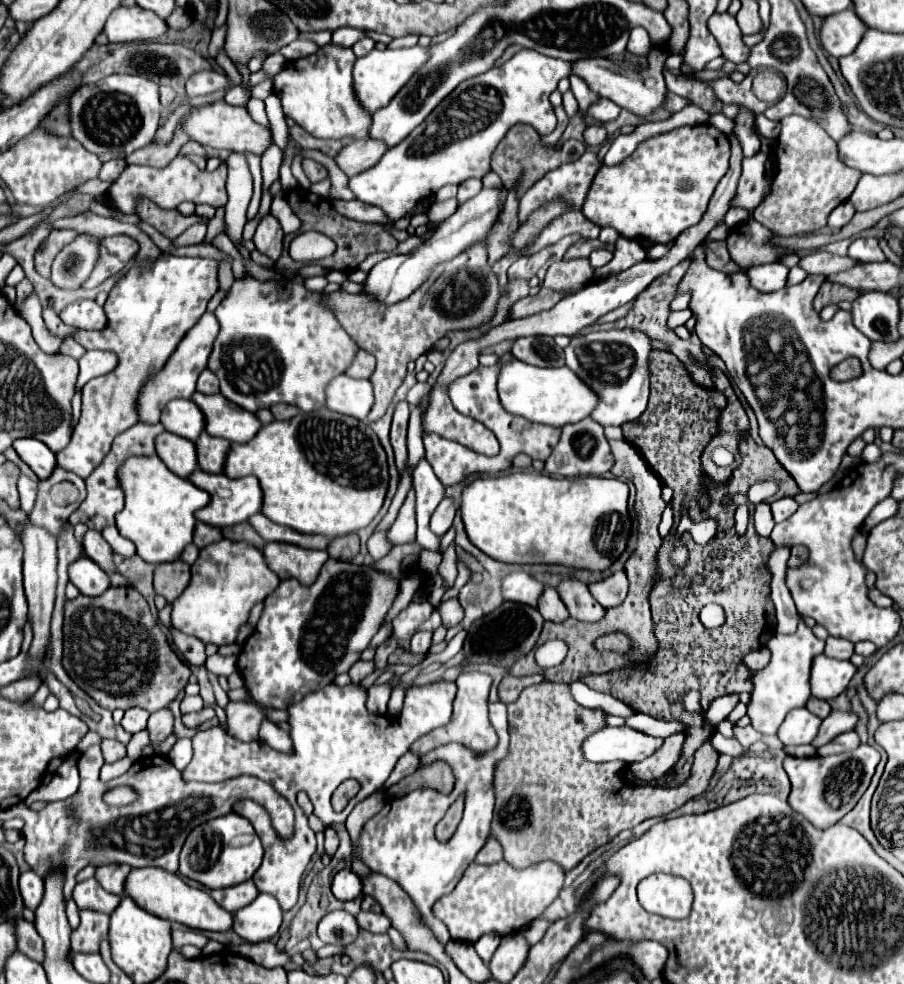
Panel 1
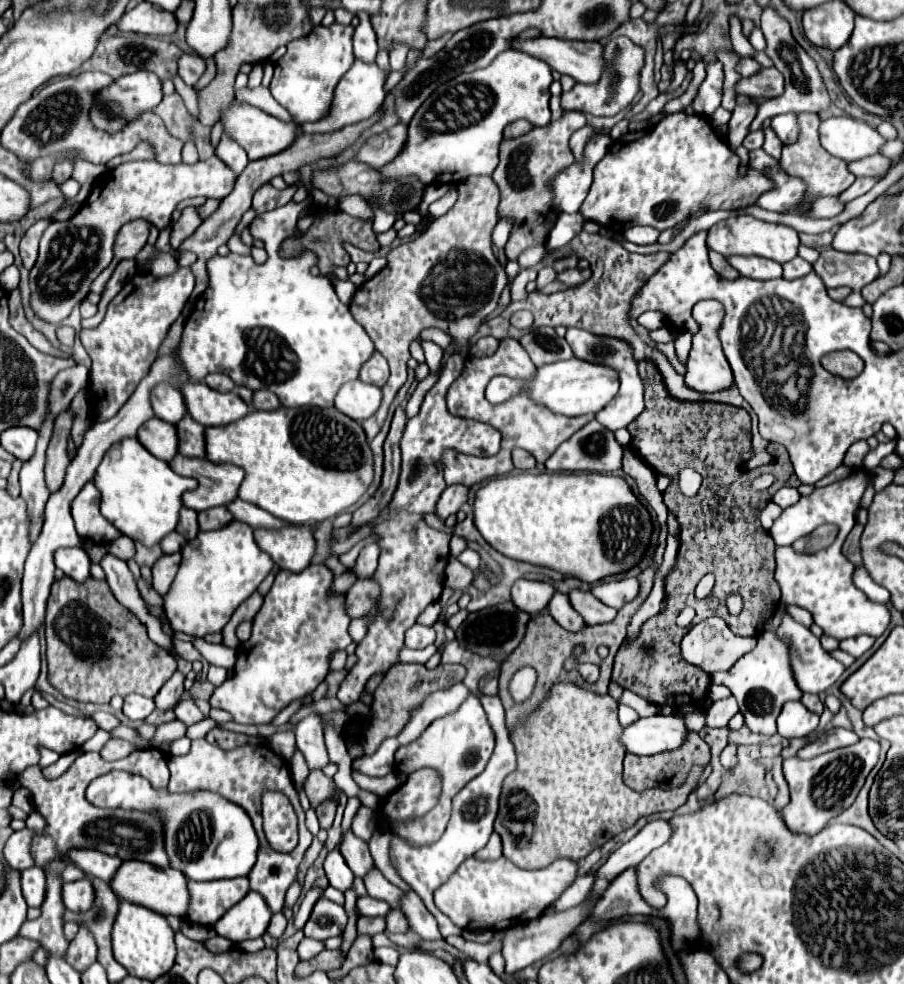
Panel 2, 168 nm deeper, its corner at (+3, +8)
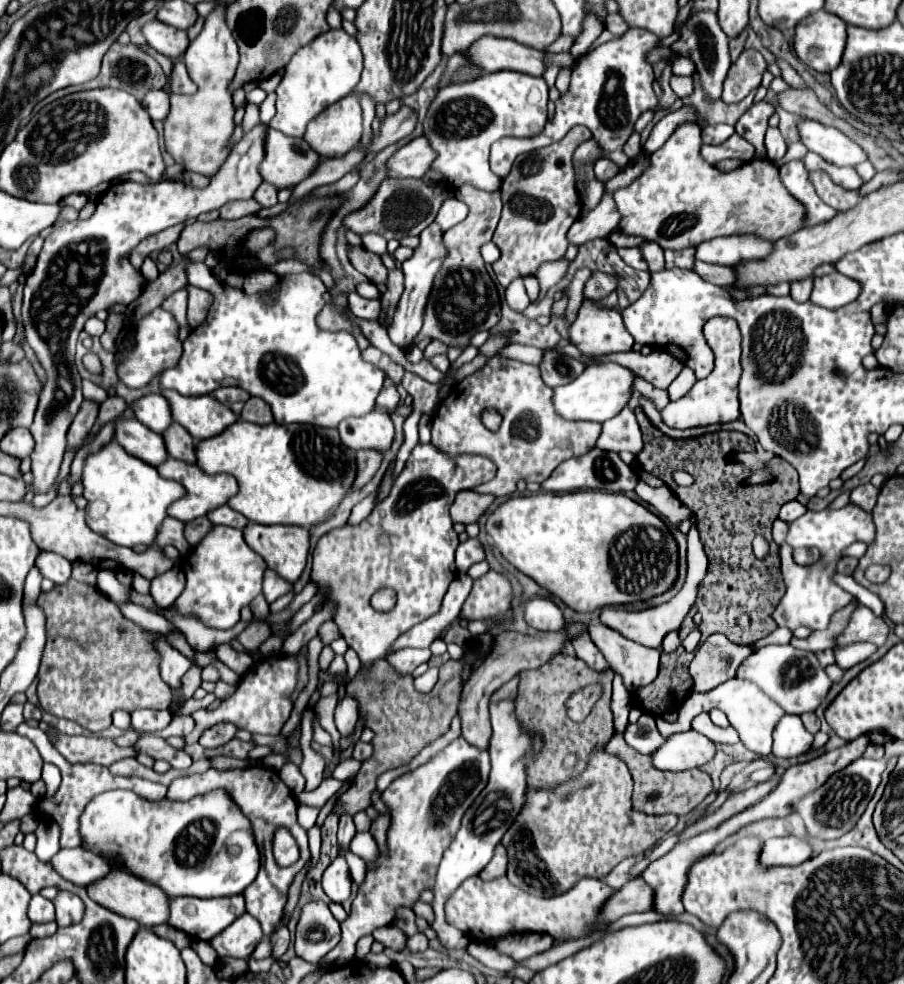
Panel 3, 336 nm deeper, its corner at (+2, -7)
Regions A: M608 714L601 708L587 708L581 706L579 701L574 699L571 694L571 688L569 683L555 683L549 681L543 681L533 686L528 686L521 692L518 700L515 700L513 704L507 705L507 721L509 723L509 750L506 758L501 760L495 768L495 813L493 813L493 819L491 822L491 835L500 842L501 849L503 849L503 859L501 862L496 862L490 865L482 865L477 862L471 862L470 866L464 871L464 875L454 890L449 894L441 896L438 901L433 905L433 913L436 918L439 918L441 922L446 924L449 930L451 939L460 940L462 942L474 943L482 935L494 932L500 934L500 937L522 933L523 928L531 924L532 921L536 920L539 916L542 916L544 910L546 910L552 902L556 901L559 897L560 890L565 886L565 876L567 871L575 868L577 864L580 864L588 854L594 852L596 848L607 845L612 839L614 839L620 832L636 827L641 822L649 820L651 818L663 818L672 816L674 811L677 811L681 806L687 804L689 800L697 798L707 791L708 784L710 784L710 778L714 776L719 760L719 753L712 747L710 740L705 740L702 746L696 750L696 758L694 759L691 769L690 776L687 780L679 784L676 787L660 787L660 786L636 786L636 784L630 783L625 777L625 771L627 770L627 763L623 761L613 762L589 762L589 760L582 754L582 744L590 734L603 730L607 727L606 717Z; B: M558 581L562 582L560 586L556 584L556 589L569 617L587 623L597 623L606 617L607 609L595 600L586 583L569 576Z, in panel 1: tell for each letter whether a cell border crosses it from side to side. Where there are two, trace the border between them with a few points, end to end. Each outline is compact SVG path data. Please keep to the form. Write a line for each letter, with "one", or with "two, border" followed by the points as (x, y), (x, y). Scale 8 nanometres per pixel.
A: two, border (503, 859), (518, 868), (528, 867), (533, 863), (548, 859), (559, 863), (566, 871)
B: one

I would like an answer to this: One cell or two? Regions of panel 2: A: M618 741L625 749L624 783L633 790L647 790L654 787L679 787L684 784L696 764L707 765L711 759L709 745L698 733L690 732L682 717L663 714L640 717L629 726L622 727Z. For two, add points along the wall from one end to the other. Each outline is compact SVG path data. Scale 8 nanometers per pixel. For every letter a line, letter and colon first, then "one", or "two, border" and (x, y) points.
A: two, border (688, 731), (681, 743), (670, 750), (648, 755), (626, 753)

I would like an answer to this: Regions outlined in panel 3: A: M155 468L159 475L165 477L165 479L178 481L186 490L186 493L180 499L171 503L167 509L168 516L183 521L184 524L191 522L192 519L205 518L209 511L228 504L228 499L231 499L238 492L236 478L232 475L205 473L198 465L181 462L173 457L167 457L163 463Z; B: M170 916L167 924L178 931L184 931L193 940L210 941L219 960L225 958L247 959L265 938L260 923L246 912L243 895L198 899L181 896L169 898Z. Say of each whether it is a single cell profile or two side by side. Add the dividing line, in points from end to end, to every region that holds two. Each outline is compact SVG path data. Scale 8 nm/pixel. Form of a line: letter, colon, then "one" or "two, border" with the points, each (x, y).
A: one
B: two, border (245, 912), (216, 934), (210, 941)

